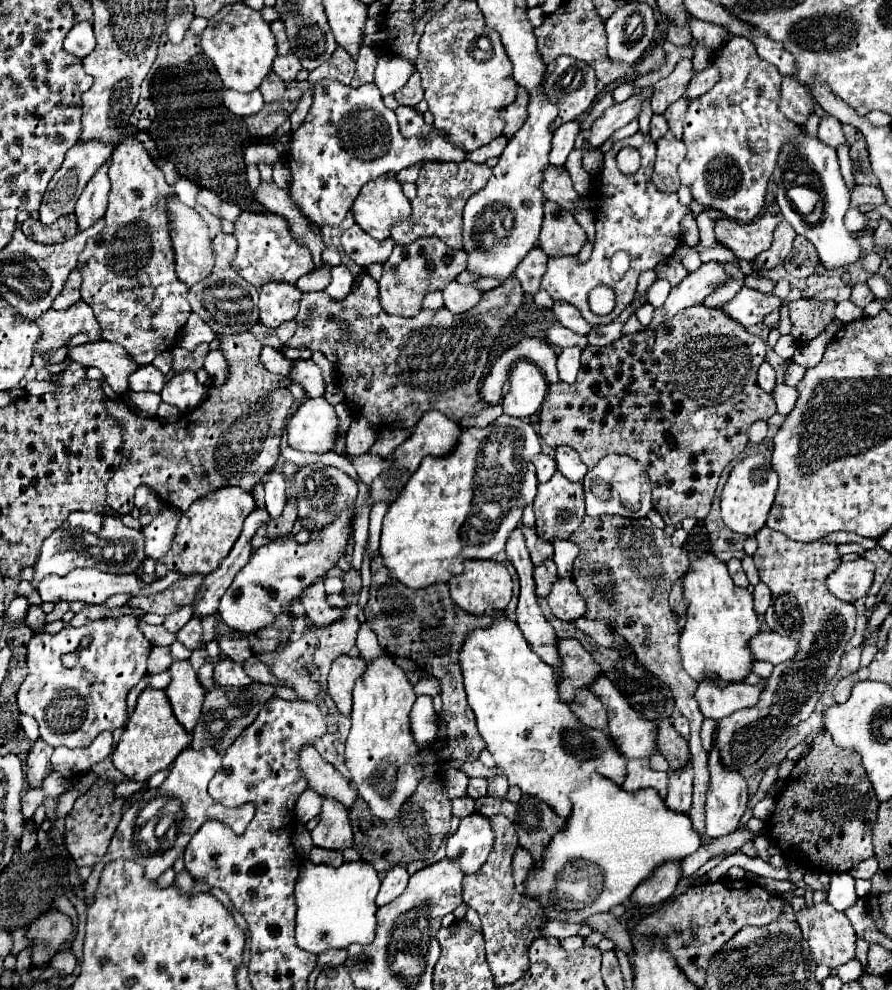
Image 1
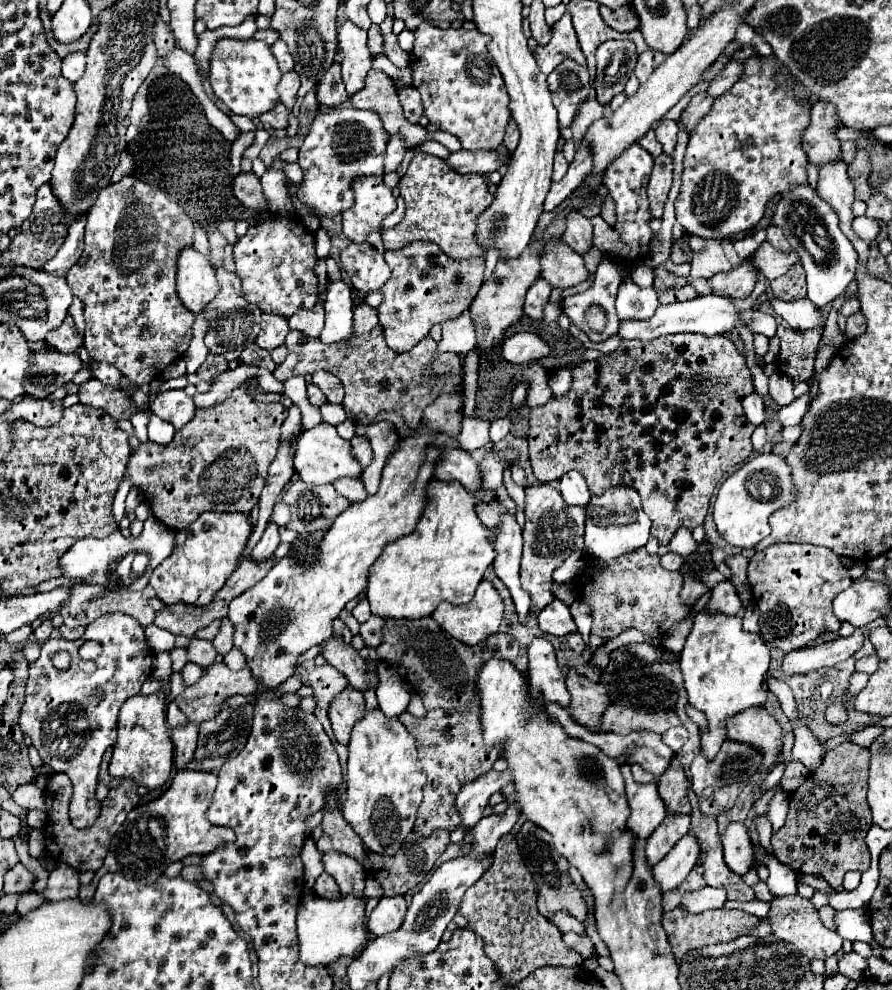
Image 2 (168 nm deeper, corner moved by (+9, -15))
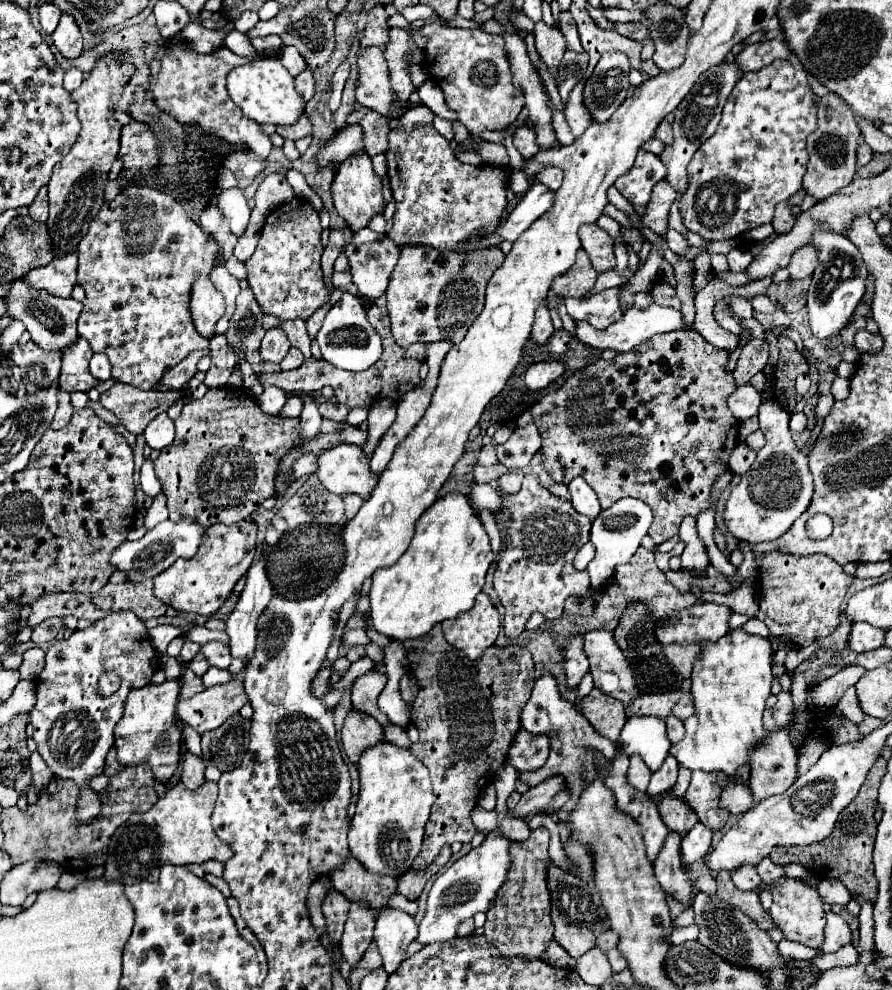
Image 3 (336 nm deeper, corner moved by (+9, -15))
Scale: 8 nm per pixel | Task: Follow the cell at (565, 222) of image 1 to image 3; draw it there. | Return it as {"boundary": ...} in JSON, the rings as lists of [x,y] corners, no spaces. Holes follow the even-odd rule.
{"boundary":[[[580,250],[570,272],[554,280],[552,292],[560,298],[584,298],[594,288],[596,278],[598,278],[598,272],[594,270],[588,254]]]}

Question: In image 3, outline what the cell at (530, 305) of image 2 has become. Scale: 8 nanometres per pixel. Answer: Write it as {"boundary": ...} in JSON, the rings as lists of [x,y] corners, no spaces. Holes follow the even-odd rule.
{"boundary":[[[542,304],[536,312],[534,318],[534,326],[532,326],[532,342],[538,346],[544,346],[548,342],[548,338],[552,336],[554,328],[552,328],[552,320],[550,320],[550,312],[546,308],[546,304]]]}

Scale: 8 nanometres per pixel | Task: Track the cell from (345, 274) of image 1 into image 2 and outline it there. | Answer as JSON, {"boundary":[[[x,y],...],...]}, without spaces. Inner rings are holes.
{"boundary":[[[330,282],[326,290],[326,324],[320,334],[324,344],[352,336],[352,292],[346,282]]]}

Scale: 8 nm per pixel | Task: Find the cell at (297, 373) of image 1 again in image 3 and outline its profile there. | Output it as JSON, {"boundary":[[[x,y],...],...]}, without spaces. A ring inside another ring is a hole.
{"boundary":[[[322,402],[322,404],[320,404],[320,412],[322,412],[322,418],[328,418],[328,420],[338,420],[338,422],[346,422],[346,416],[348,416],[350,408],[346,408],[346,404]]]}

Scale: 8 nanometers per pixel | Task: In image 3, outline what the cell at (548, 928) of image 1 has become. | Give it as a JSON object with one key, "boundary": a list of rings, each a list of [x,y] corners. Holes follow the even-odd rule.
{"boundary":[[[608,930],[608,932],[604,932],[602,936],[598,936],[598,944],[596,944],[596,946],[598,946],[602,952],[608,952],[608,950],[616,948],[616,944],[618,944],[618,934],[612,932],[612,930]]]}

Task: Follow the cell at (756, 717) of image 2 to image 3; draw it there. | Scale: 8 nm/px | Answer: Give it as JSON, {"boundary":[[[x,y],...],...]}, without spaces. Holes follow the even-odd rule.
{"boundary":[[[770,732],[768,740],[750,754],[750,788],[756,802],[784,794],[798,778],[798,750],[790,744],[786,732]]]}

